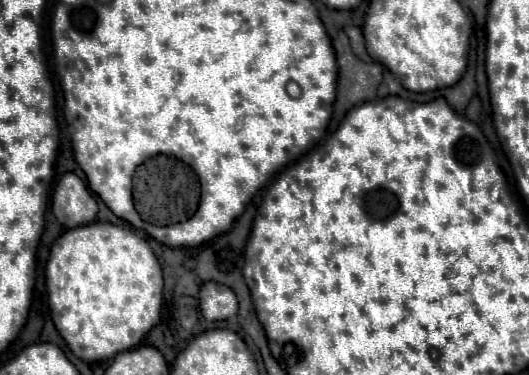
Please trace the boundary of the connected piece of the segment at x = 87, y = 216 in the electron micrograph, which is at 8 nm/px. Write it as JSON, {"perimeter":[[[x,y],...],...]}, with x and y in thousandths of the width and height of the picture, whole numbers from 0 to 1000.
{"perimeter":[[[127,459],[108,485],[100,512],[100,571],[123,608],[172,597],[187,565],[183,533],[164,491],[138,459]]]}

